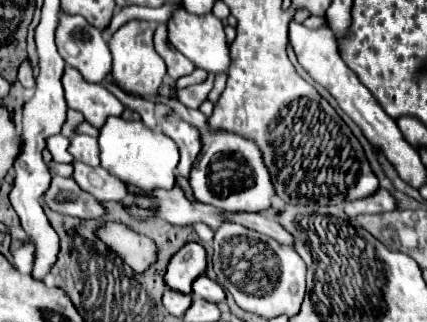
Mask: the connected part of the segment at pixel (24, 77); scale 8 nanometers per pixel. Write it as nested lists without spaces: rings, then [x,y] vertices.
[[[27,58],[21,66],[19,66],[19,74],[17,74],[17,80],[27,88],[35,88],[35,68],[31,66],[31,60]]]

